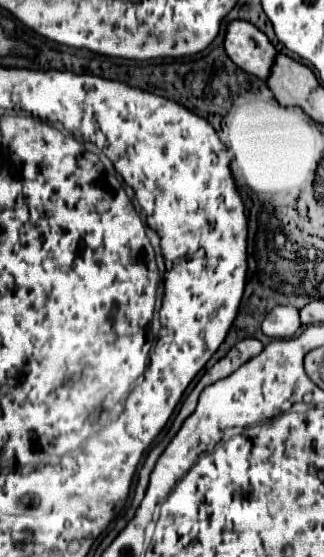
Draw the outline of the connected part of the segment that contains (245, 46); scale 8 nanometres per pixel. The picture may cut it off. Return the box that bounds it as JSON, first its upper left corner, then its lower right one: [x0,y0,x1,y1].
[224,20,276,80]

